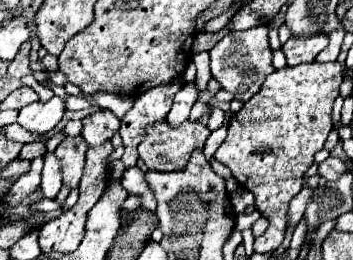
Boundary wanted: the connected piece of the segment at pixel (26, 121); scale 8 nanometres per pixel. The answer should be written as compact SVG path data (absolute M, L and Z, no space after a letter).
M53 97L49 101L37 101L21 109L17 123L27 131L35 133L49 133L57 127L67 111L67 103L61 97Z

